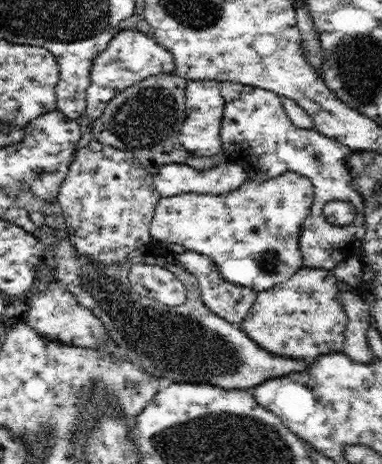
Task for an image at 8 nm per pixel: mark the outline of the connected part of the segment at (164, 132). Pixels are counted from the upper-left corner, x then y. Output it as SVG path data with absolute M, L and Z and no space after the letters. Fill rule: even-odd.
M176 73L158 74L141 80L122 93L116 93L105 106L102 116L92 123L93 136L104 145L113 146L134 155L148 174L156 174L162 166L172 162L184 164L190 154L178 138L186 118L186 88L188 81Z

